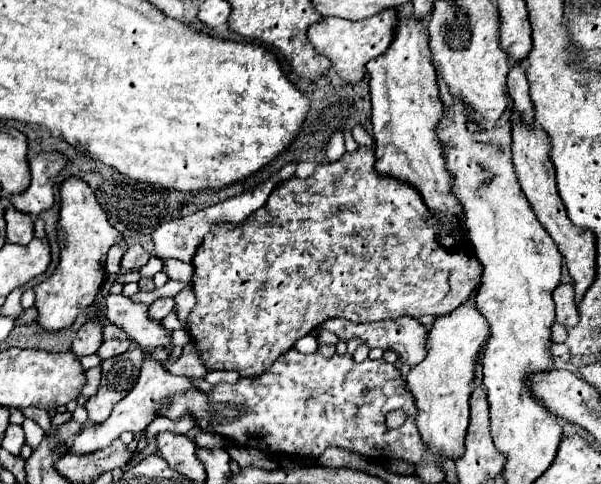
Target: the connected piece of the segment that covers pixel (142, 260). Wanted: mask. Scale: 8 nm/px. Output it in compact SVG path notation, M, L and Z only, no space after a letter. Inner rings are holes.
M131 245L127 247L123 259L121 259L121 269L123 271L139 271L147 261L149 261L151 253L143 253L143 247L141 245Z

